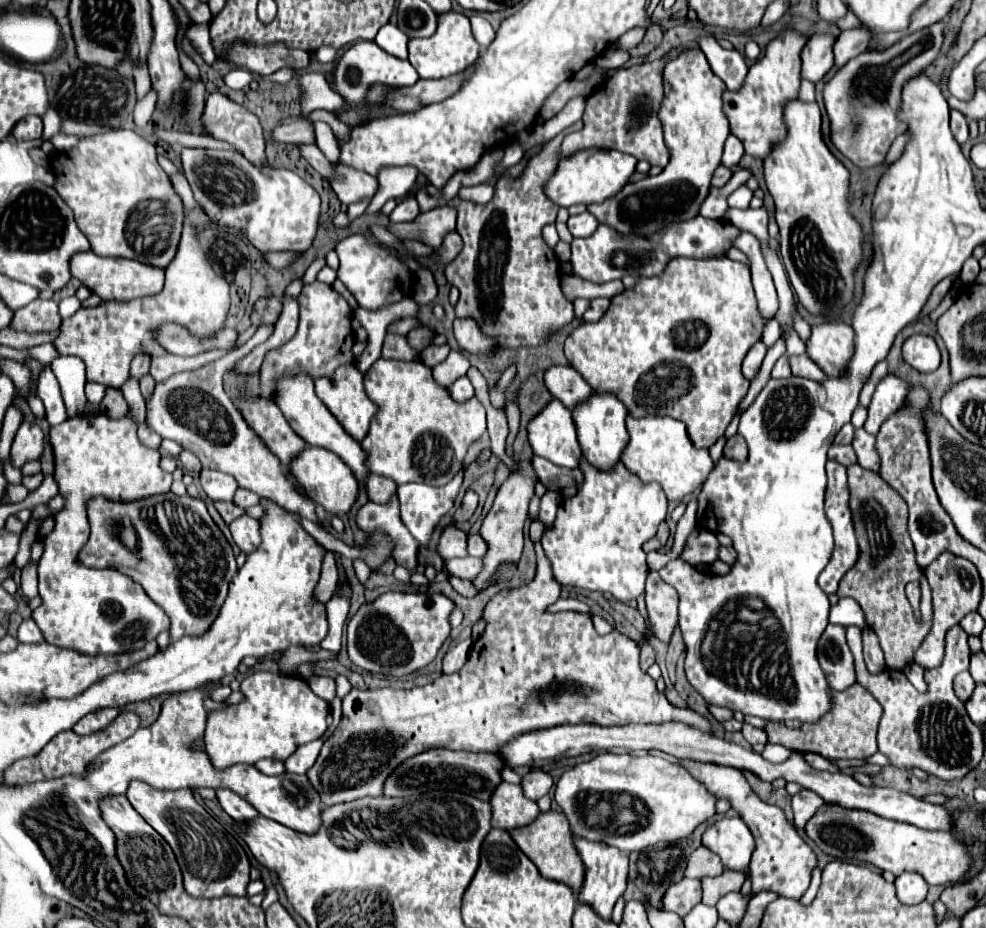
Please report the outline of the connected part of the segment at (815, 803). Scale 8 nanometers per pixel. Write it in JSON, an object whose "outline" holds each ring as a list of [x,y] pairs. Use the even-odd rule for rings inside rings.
{"outline":[[[801,791],[801,793],[797,793],[793,797],[795,827],[797,829],[805,829],[805,825],[821,809],[821,805],[825,805],[825,801],[821,797],[817,797],[817,793],[813,793],[813,791]]]}

